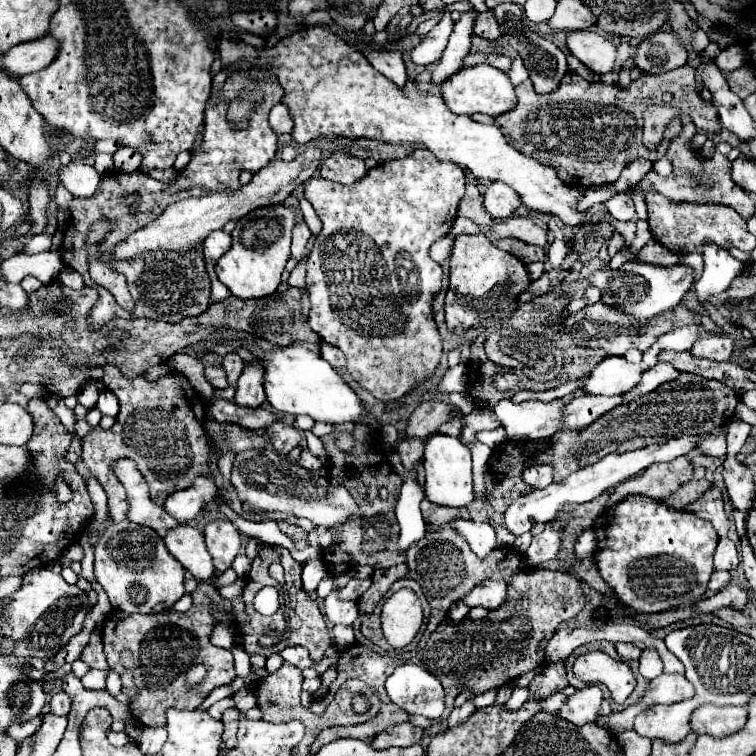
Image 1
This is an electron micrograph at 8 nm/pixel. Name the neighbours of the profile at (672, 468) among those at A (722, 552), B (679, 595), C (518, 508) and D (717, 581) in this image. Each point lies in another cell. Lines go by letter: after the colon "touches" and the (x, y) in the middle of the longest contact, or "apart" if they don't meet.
A: apart
B: touches (632, 495)
C: touches (648, 467)
D: apart

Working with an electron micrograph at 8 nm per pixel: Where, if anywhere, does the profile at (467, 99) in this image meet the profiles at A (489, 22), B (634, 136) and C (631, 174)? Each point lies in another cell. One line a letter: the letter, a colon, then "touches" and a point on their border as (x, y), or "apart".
A: apart
B: touches (513, 108)
C: apart

